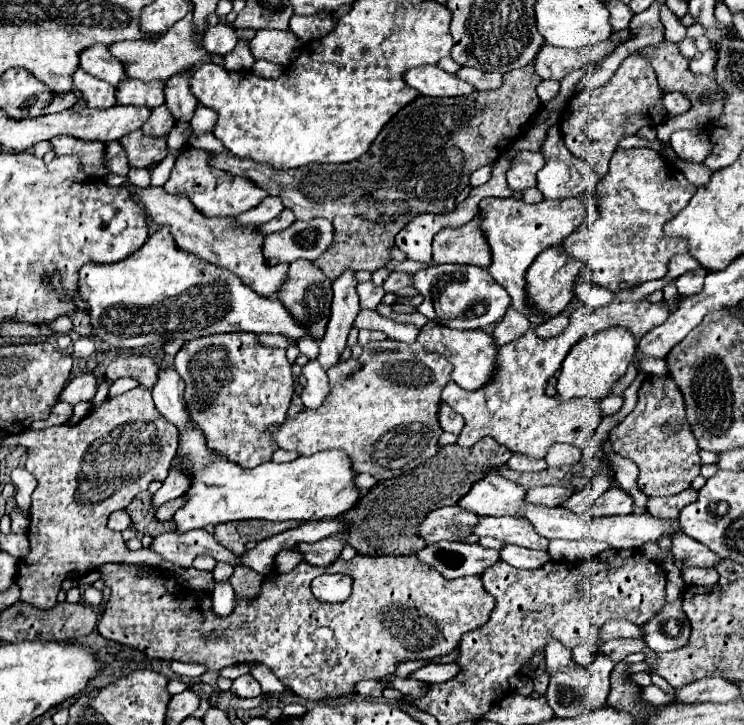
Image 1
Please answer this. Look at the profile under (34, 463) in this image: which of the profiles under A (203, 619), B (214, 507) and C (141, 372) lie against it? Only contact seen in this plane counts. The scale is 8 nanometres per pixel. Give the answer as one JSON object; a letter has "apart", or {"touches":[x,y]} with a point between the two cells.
{"A":{"touches":[121,562]},"B":{"touches":[167,421]},"C":{"touches":[144,387]}}

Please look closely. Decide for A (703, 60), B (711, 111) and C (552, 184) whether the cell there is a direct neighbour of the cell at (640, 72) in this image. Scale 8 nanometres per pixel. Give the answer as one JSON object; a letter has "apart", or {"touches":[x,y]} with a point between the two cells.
{"A":"apart","B":{"touches":[653,69]},"C":{"touches":[574,155]}}

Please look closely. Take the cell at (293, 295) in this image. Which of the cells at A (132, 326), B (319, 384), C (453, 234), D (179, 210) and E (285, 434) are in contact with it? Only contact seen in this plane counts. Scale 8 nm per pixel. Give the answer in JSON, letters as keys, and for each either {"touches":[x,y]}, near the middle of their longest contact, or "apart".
{"A":{"touches":[295,318]},"B":"apart","C":"apart","D":{"touches":[286,281]},"E":"apart"}

